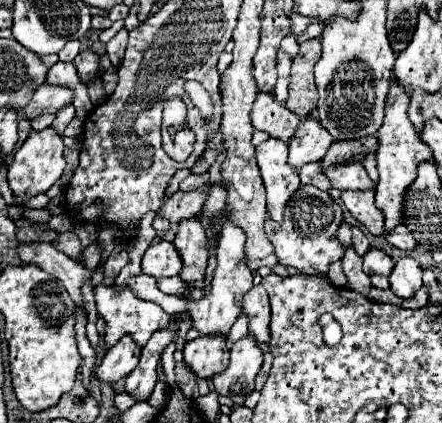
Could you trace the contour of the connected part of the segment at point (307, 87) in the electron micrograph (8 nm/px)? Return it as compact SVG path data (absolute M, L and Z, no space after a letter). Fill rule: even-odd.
M307 39L299 45L299 53L293 59L289 99L285 107L299 117L309 115L317 105L317 87L313 81L313 67L319 61L322 45L319 39Z

